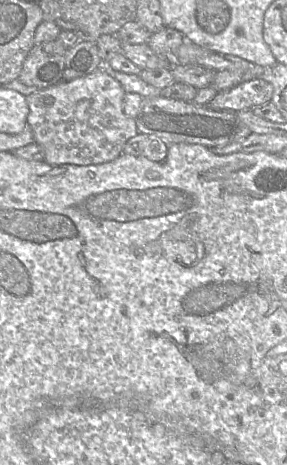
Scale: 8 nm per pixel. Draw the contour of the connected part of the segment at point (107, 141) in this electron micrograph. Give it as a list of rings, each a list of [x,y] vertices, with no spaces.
[[[102,65],[87,76],[60,81],[27,96],[27,124],[33,131],[34,142],[44,151],[43,161],[52,166],[86,166],[118,158],[128,139],[139,133],[135,119],[124,112],[125,93]]]

